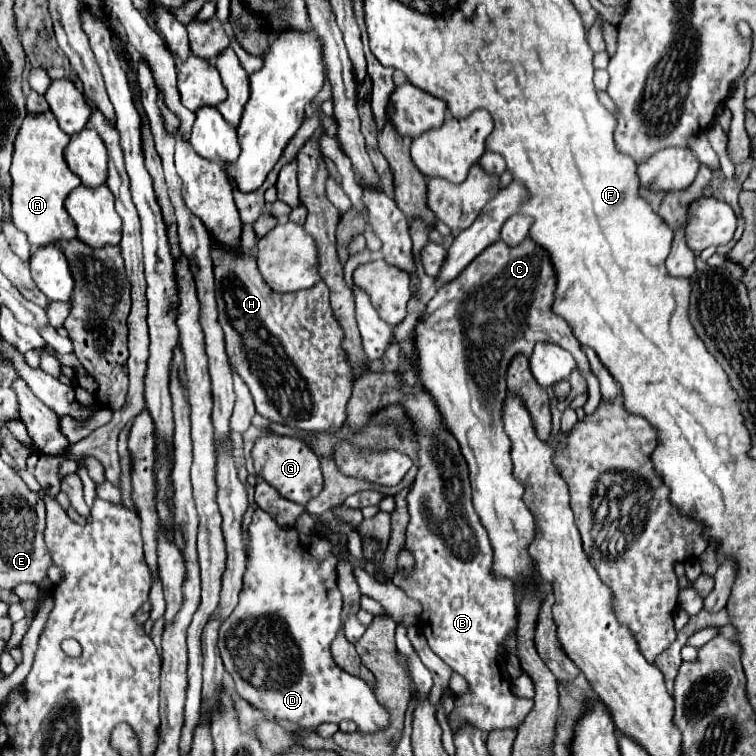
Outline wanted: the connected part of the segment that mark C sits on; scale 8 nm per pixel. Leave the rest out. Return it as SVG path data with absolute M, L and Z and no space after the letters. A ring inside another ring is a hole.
M526 239L518 247L508 247L504 241L496 241L488 249L484 249L456 279L452 279L448 285L438 289L434 299L428 303L424 319L414 329L420 381L436 399L436 405L444 417L444 423L446 423L448 431L458 439L460 451L470 467L472 501L474 501L474 509L476 509L482 525L486 527L486 531L490 535L490 543L494 549L494 573L500 577L510 577L516 585L516 591L524 577L534 577L532 559L526 551L526 547L534 539L534 517L520 499L524 489L512 475L510 439L504 433L504 423L502 423L502 407L504 407L504 399L508 393L506 391L506 369L508 369L512 357L516 357L516 355L522 353L522 355L530 357L532 349L538 341L556 343L562 349L572 353L572 357L576 359L578 371L582 373L582 377L588 383L588 401L584 405L584 411L586 413L596 411L600 397L602 397L598 377L590 371L590 361L584 355L578 339L572 335L568 323L562 317L558 317L556 313L552 313L554 289L556 289L554 269L548 259L548 253L542 247L534 245L530 239ZM492 295L498 295L498 297L494 297L494 305L496 305L496 299L502 301L502 305L506 305L506 315L502 321L498 319L498 323L492 323L492 319L490 319L490 323L486 321L486 329L476 331L474 313L482 313L482 309L486 311Z

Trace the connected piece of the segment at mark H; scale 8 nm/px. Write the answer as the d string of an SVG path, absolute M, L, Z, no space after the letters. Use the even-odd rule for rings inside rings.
M212 243L212 259L226 353L230 365L248 385L256 411L294 429L338 433L346 421L346 403L358 375L344 353L344 329L332 313L324 281L304 291L282 294L266 285L254 255L236 257L222 253ZM300 295L302 299L298 299Z

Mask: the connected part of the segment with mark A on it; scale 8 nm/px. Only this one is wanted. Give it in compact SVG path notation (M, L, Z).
M52 111L42 115L26 115L22 129L14 143L14 159L10 167L12 175L12 221L16 229L26 233L32 247L52 245L56 241L72 241L76 227L68 211L64 209L66 197L80 185L80 179L68 169L64 149L70 137L56 125Z

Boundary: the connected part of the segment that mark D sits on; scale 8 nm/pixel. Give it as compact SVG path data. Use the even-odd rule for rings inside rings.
M256 509L248 527L250 547L248 565L244 573L244 587L238 607L220 627L220 655L226 671L232 675L236 693L258 707L264 715L278 721L300 725L302 729L316 729L318 725L342 719L356 721L364 733L382 729L388 725L388 711L376 701L372 687L360 677L352 677L340 669L330 653L330 643L340 629L342 597L338 591L334 547L324 537L302 535L296 529L280 527L268 513Z

